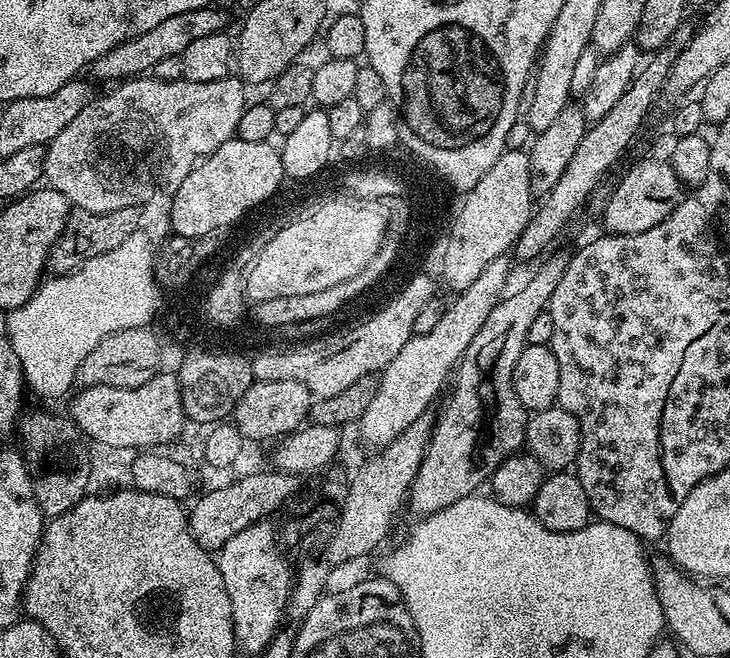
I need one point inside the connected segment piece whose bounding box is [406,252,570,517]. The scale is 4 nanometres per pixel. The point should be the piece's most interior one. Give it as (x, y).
(484, 421)

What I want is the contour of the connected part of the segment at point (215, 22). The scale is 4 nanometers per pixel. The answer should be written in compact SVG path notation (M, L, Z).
M205 6L198 10L186 10L186 14L174 14L174 18L166 18L166 22L161 22L159 26L154 26L154 30L146 30L146 34L138 34L118 46L114 50L106 50L102 58L98 58L90 66L100 80L121 81L123 78L140 78L151 73L162 58L174 58L180 56L190 42L195 42L198 38L206 38L206 34L214 34L225 27L224 16L216 8Z

